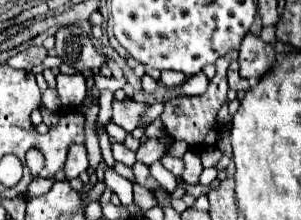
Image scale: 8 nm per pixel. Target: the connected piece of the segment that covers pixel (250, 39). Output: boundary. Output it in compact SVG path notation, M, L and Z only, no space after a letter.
M247 33L239 49L239 65L241 65L239 73L245 79L259 81L267 71L273 69L275 63L277 63L277 55L273 47L265 43L261 37Z

